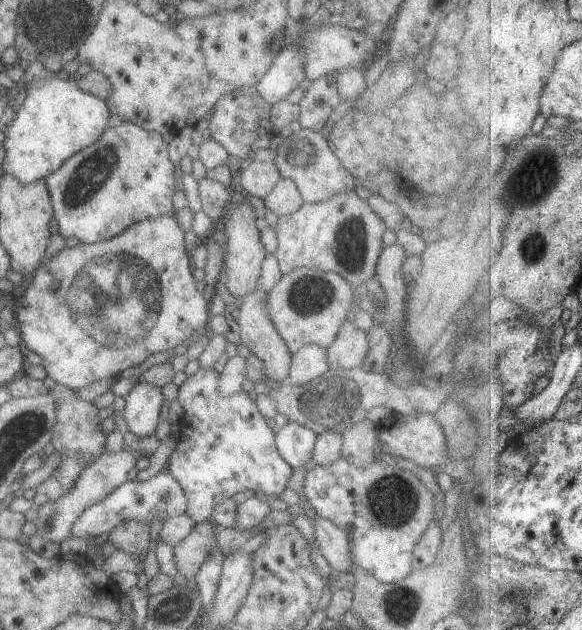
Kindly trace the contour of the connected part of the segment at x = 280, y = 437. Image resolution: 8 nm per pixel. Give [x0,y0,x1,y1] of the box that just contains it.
[274,421,316,468]

